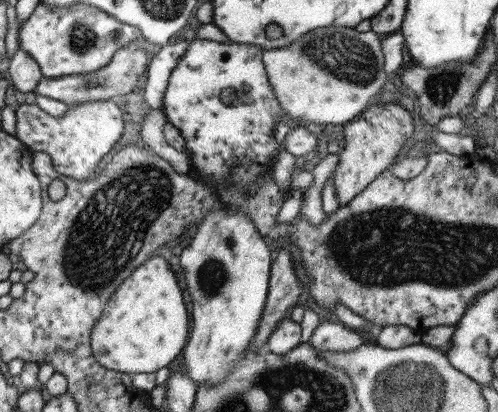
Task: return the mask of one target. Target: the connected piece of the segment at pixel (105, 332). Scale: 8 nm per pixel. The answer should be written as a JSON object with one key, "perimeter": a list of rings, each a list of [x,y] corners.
{"perimeter":[[[149,258],[127,276],[103,306],[103,314],[91,325],[89,344],[93,358],[115,373],[155,372],[181,352],[187,342],[187,312],[173,272],[163,258]]]}

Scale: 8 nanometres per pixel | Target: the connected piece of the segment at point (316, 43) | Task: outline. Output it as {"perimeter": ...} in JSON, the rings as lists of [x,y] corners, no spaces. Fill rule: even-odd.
{"perimeter":[[[327,25],[307,31],[283,47],[264,49],[261,60],[267,82],[275,100],[285,112],[286,120],[293,126],[316,124],[343,124],[359,116],[383,87],[386,74],[383,72],[383,55],[380,49],[382,36],[373,31],[358,32],[355,27]]]}

